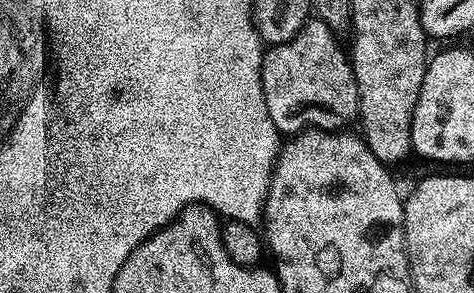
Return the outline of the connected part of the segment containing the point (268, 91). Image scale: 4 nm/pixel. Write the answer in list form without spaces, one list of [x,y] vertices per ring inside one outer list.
[[[311,17],[291,37],[291,41],[274,43],[265,51],[261,66],[261,84],[263,97],[267,101],[267,113],[271,113],[271,121],[275,121],[278,132],[300,133],[306,129],[320,129],[322,131],[336,131],[348,128],[349,122],[358,118],[357,106],[359,93],[353,72],[350,56],[341,48],[338,36],[319,18]]]

